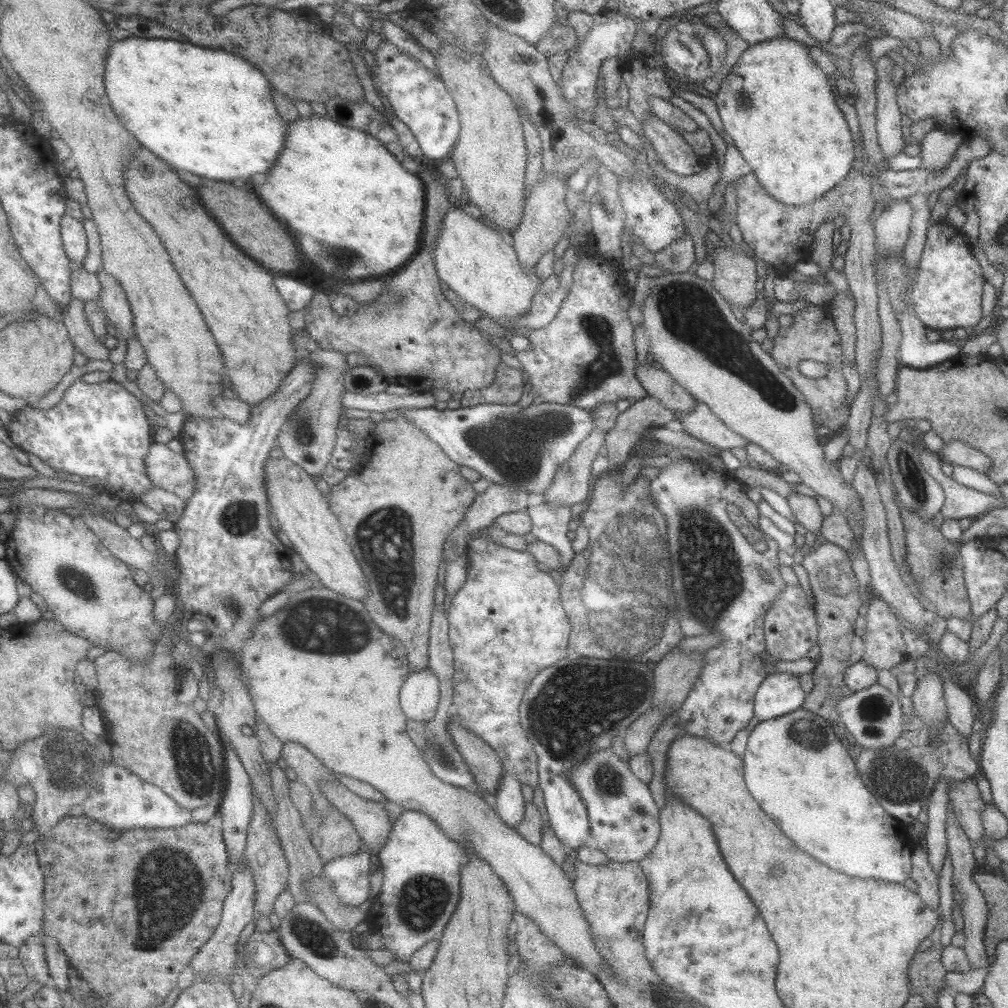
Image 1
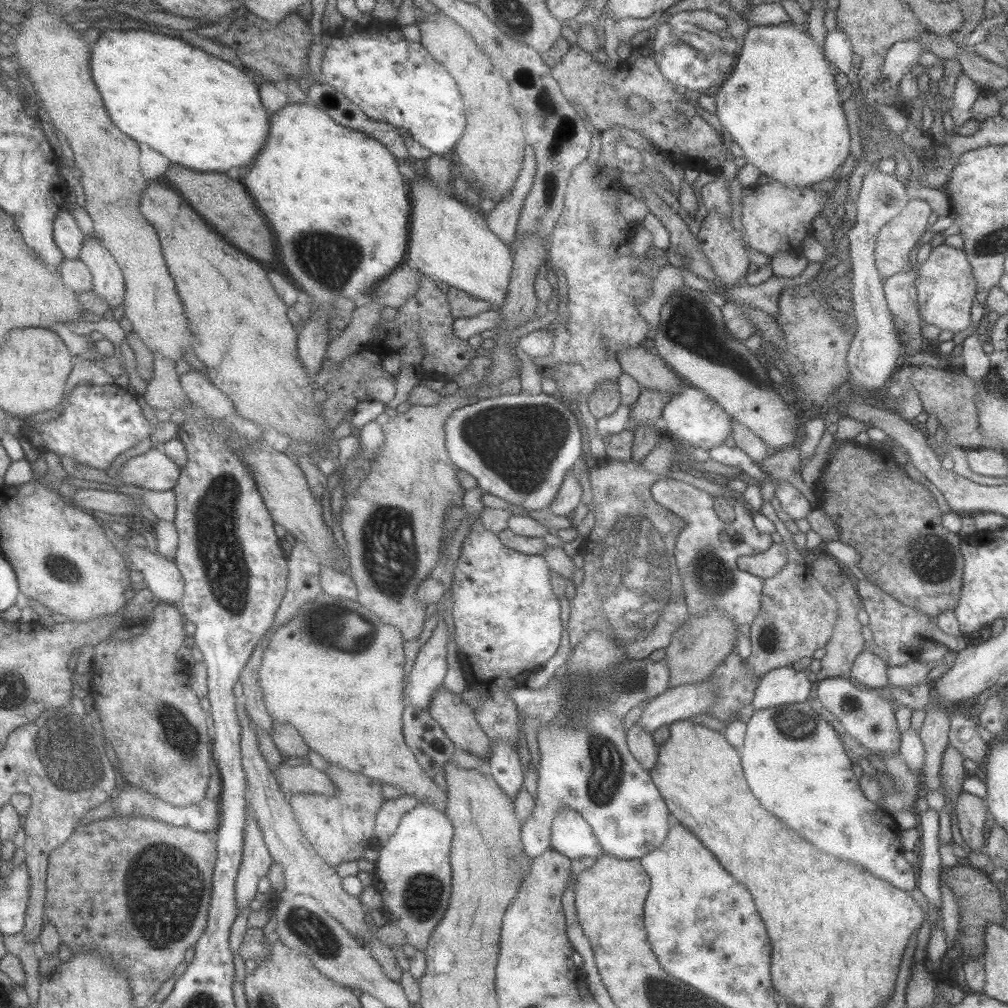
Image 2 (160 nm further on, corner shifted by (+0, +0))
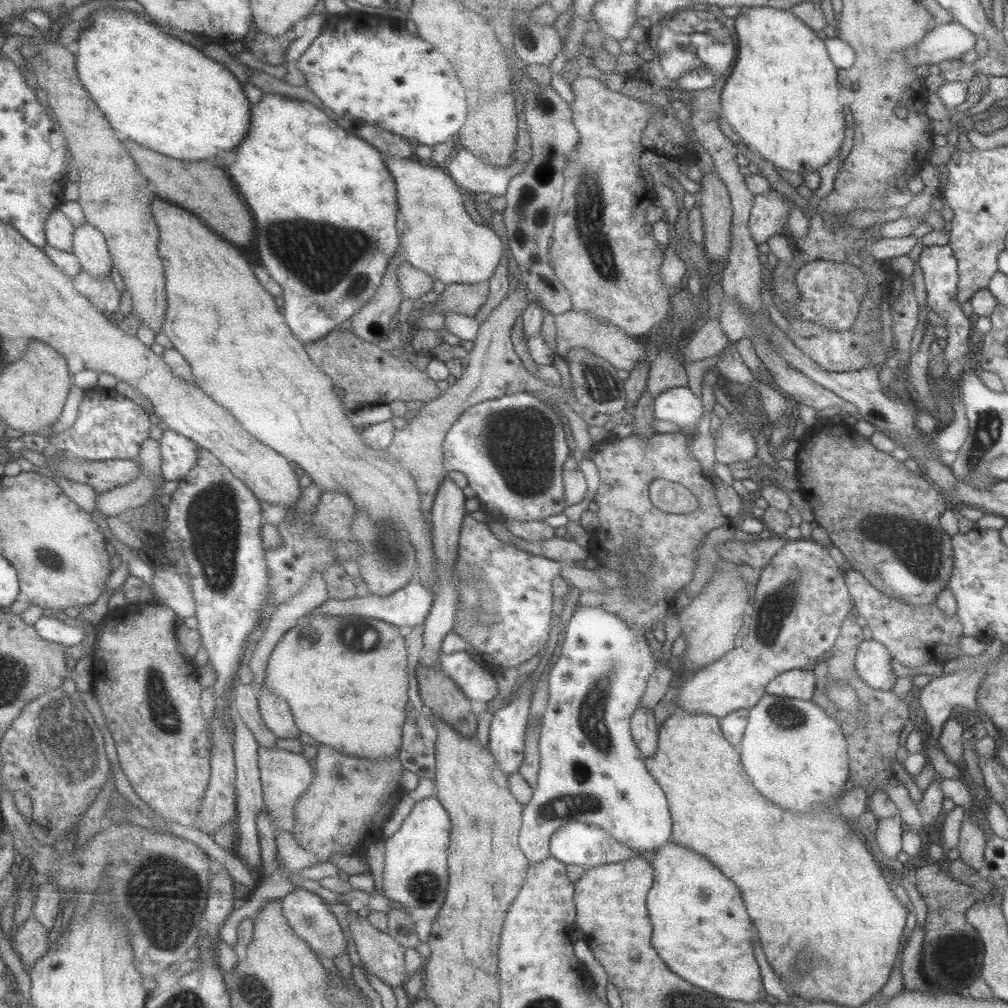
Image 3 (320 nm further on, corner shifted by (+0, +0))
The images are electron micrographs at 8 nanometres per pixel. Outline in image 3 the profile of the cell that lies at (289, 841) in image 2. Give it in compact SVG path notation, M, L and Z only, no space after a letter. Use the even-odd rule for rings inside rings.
M346 908L345 918L361 963L384 984L405 984L410 976L403 962L405 949L387 933L373 928L366 918L357 916L357 912Z

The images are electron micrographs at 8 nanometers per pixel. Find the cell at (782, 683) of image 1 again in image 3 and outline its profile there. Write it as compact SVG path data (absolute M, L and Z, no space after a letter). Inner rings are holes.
M793 669L786 670L773 678L765 687L765 692L778 697L810 701L816 685L813 670Z

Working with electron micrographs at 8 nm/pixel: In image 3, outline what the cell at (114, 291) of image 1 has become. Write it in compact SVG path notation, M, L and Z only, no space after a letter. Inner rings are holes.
M89 221L80 225L75 233L73 253L79 257L82 268L94 277L111 277L109 272L115 264L108 247L108 240L103 232L91 226Z

